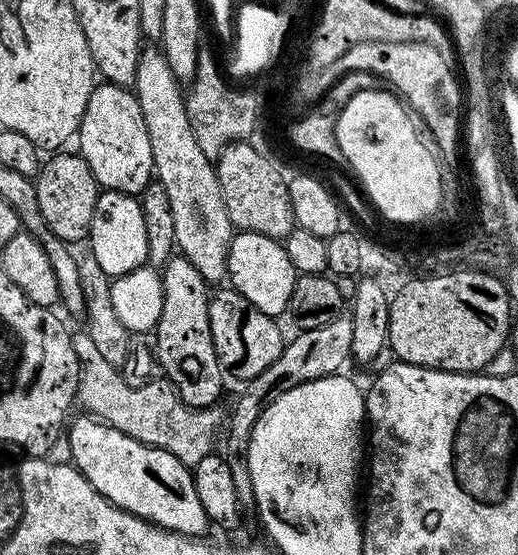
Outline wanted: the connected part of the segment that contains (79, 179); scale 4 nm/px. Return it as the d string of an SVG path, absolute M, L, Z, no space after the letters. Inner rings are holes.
M52 152L48 156L51 158L48 161L46 158L40 164L39 173L33 179L37 187L37 207L41 207L41 215L49 231L53 231L57 239L68 243L86 242L91 232L93 211L97 211L101 187L93 171L89 171L89 163L85 163L85 159L78 152L67 152Z

